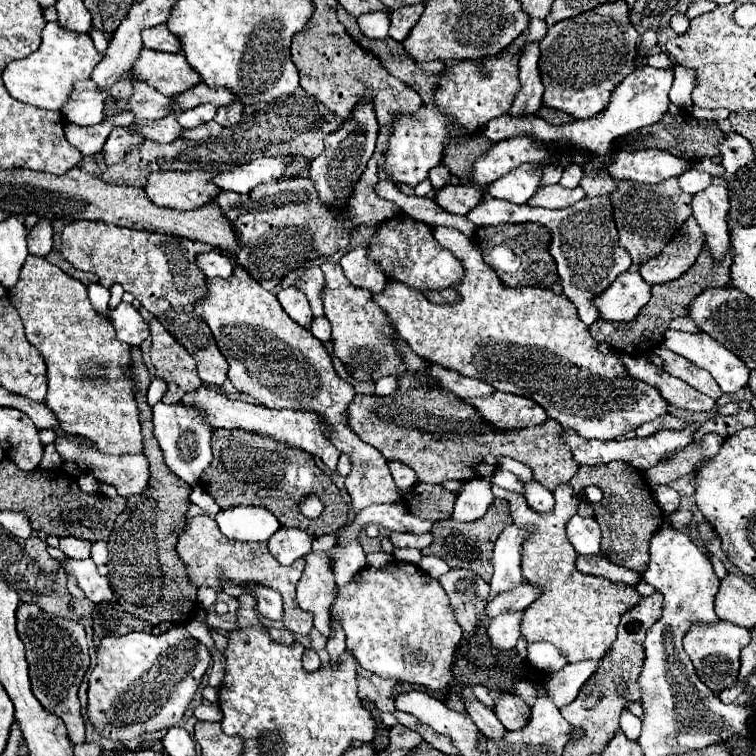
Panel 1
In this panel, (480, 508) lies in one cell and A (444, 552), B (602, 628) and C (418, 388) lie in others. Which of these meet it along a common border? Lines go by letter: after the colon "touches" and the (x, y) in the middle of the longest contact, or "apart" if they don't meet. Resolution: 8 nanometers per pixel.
A: touches (474, 519)
B: touches (492, 491)
C: touches (474, 479)

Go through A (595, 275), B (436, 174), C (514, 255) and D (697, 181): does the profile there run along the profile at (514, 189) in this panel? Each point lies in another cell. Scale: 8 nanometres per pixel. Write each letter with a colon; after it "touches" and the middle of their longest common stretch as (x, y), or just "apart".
A: touches (505, 199)
B: apart
C: apart
D: apart

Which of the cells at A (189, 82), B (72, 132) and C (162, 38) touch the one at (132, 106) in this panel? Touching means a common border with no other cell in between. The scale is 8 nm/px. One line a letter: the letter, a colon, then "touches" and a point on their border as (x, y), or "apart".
A: touches (154, 88)
B: touches (120, 113)
C: apart

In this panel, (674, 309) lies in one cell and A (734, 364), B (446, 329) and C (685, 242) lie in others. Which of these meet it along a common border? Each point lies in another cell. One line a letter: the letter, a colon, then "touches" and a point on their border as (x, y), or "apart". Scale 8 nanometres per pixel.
A: touches (663, 335)
B: touches (592, 335)
C: touches (682, 273)

